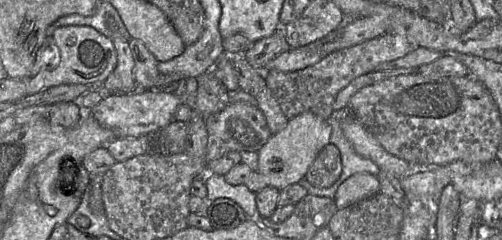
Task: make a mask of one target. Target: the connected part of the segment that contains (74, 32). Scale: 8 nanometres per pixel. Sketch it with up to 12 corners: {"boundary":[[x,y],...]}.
{"boundary":[[88,26],[51,35],[53,70],[24,78],[26,95],[63,84],[99,86],[114,70],[111,39]]}

